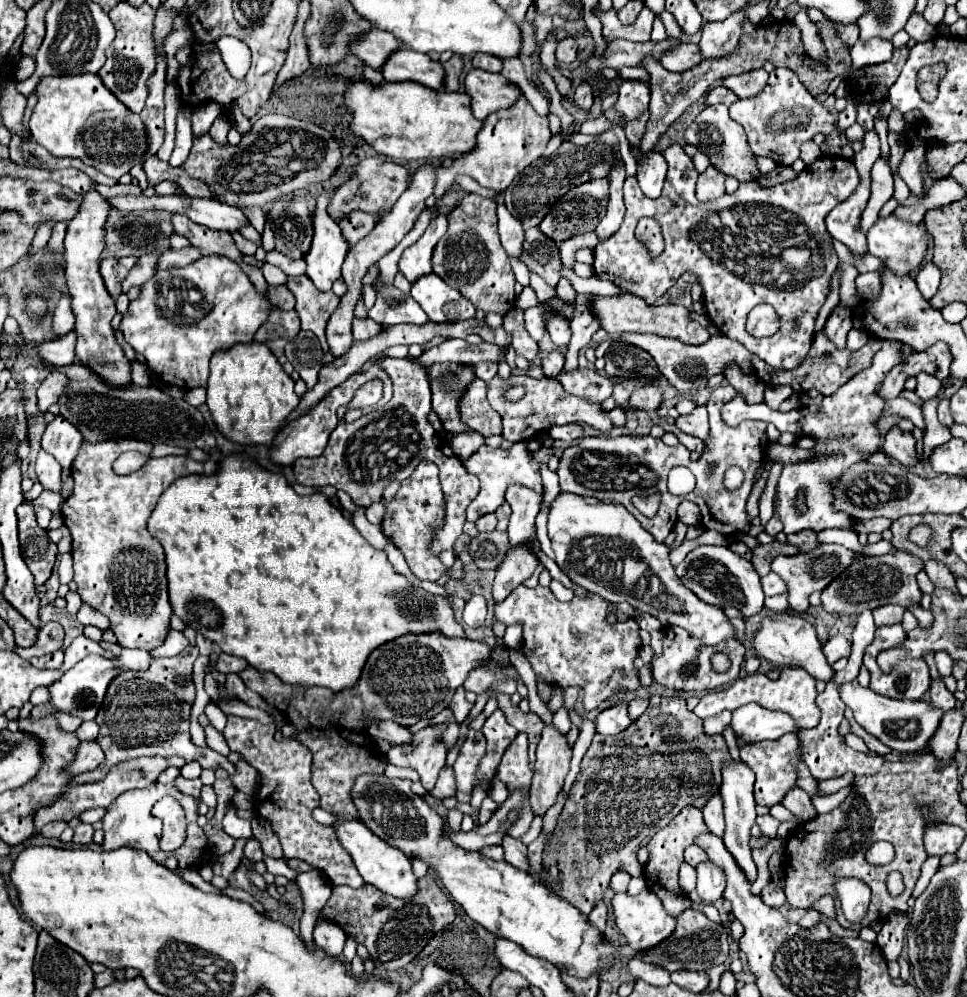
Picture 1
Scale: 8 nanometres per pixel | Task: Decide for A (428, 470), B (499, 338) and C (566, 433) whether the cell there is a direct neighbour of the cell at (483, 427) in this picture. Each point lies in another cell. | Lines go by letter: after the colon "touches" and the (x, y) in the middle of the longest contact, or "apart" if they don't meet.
A: apart
B: apart
C: apart

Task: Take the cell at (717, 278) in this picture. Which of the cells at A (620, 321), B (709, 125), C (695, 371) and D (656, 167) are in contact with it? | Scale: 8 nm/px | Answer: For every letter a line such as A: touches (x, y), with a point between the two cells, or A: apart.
A: touches (639, 298)
B: touches (749, 180)
C: touches (738, 342)
D: touches (663, 184)

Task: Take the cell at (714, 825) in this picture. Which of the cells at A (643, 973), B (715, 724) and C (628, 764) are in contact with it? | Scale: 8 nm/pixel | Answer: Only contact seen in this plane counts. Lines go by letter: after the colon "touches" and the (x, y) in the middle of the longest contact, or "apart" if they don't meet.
A: apart
B: apart
C: touches (709, 800)

